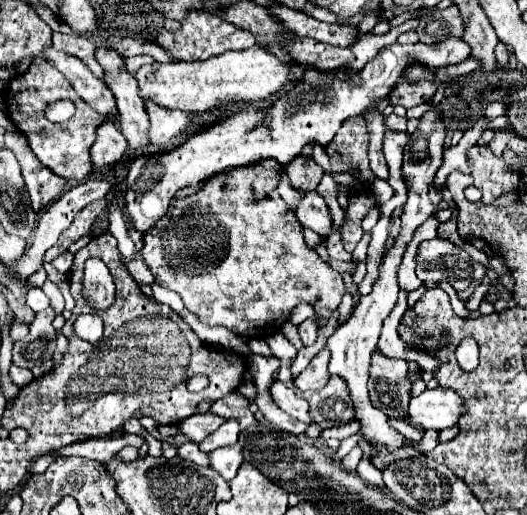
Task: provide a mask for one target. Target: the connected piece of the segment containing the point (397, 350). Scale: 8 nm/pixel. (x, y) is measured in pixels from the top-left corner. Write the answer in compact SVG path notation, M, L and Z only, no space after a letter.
M401 290L395 308L391 310L391 314L387 316L387 320L383 322L383 332L381 332L381 338L379 338L377 348L379 348L385 356L393 356L393 358L403 358L403 360L415 360L415 362L421 362L421 354L409 350L409 346L403 344L403 340L401 340L399 334L397 334L399 320L401 320L401 316L403 316L405 310L407 310L407 292Z

